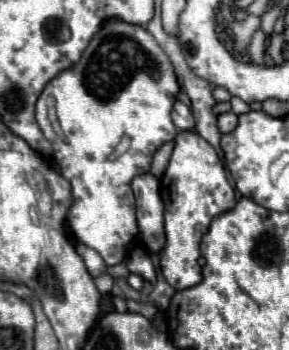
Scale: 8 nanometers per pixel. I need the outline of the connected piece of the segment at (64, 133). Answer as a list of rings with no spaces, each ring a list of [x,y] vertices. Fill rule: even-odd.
[[[108,20],[100,32],[92,38],[88,48],[84,50],[82,58],[68,70],[62,70],[56,78],[52,78],[42,96],[36,102],[36,122],[42,134],[52,140],[56,168],[60,174],[72,184],[74,204],[68,210],[68,224],[82,244],[94,248],[108,266],[124,262],[130,246],[138,236],[136,226],[136,210],[134,210],[134,194],[130,182],[140,172],[148,172],[156,150],[172,142],[178,134],[170,112],[180,94],[180,84],[172,62],[168,60],[166,52],[152,40],[152,34],[142,26],[132,26],[118,20]],[[50,98],[54,102],[56,124],[50,124]],[[122,136],[130,138],[130,148],[118,160],[108,160],[114,146],[122,140]]]

